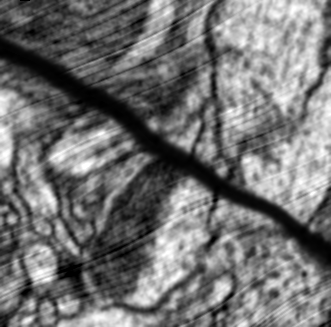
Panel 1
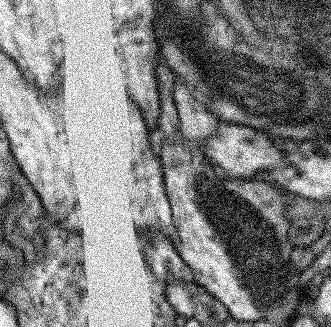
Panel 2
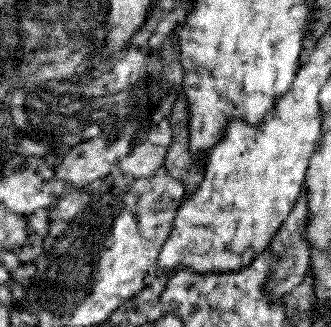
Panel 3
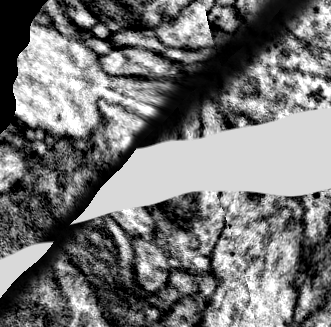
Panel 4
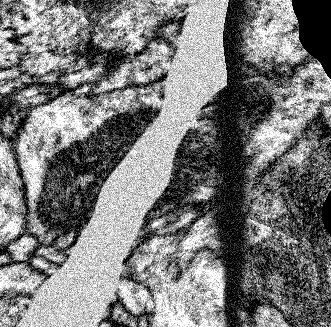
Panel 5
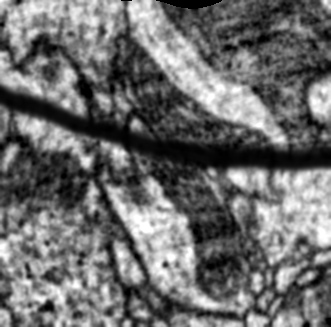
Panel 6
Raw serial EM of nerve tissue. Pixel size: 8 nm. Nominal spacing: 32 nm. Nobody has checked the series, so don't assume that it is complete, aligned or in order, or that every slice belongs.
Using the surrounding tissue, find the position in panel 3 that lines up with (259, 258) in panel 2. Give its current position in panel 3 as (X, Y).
(66, 268)

